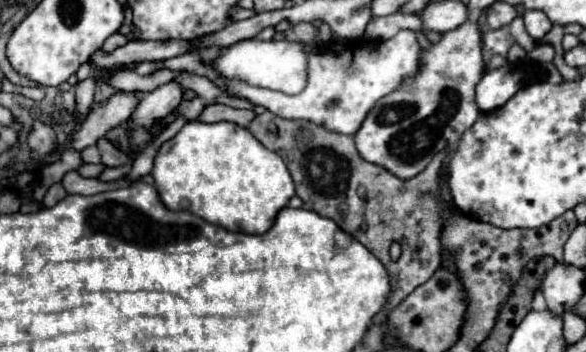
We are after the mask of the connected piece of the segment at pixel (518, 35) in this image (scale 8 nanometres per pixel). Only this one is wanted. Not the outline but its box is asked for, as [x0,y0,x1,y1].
[509,17,535,51]

